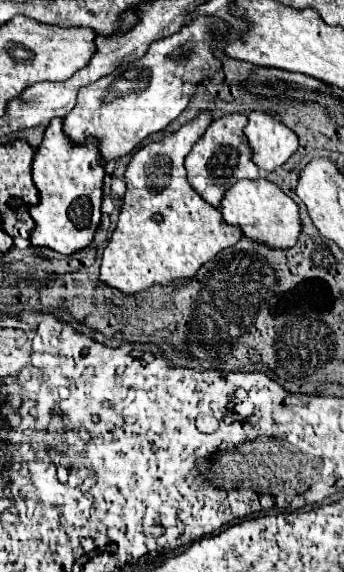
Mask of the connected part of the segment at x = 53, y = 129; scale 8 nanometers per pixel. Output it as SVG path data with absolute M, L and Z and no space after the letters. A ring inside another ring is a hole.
M54 118L48 124L38 154L34 156L32 170L34 184L40 190L40 202L30 206L30 216L34 218L34 230L30 236L32 246L48 246L62 254L72 254L92 242L100 222L102 204L104 166L100 158L96 138L74 142L64 134L62 118Z

